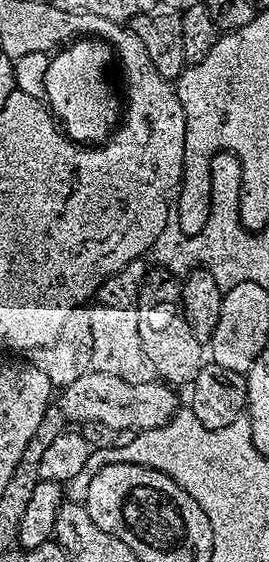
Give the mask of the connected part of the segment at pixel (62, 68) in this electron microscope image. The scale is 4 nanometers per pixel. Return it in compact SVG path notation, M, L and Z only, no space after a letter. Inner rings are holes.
M76 39L65 44L56 55L44 73L45 94L43 93L47 104L54 107L56 124L72 141L83 139L87 145L100 147L98 137L108 133L108 127L116 117L116 107L122 103L122 89L118 84L117 74L116 77L112 74L114 50L106 41Z

